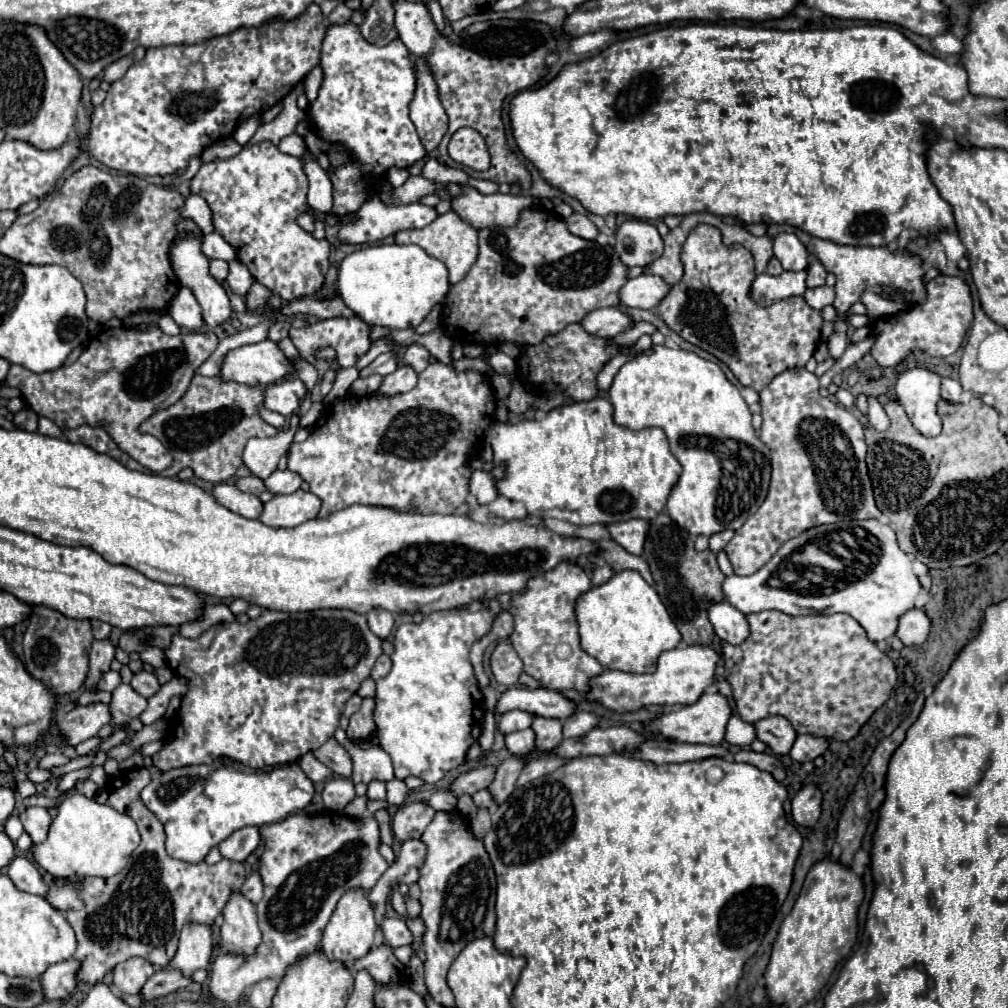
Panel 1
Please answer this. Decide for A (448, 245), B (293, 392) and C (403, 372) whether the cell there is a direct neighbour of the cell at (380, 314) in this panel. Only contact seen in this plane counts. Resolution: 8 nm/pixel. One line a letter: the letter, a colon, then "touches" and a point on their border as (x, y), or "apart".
A: touches (431, 257)
B: apart
C: apart

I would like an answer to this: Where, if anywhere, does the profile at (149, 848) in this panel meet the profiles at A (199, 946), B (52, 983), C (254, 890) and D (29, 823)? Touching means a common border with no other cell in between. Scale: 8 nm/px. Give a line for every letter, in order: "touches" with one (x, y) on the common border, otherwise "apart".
A: touches (179, 936)
B: touches (79, 969)
C: touches (244, 881)
D: apart

